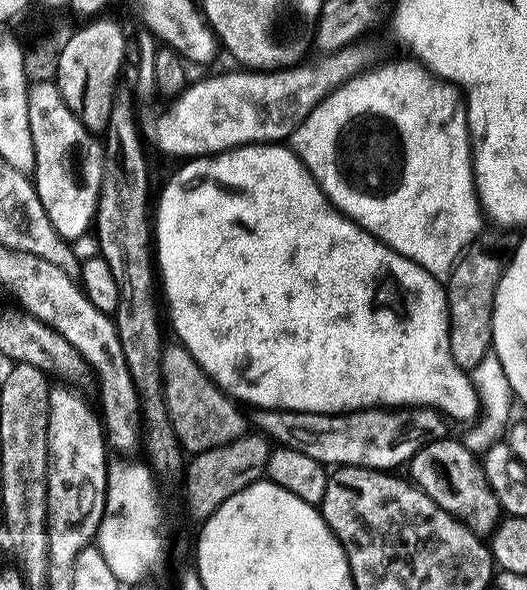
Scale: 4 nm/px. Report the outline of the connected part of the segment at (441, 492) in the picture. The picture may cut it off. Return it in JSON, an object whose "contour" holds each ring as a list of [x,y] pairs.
{"contour":[[[461,439],[437,440],[421,448],[408,462],[409,479],[432,502],[436,502],[448,514],[467,524],[477,536],[489,537],[500,519],[498,499],[482,474],[479,459]]]}

